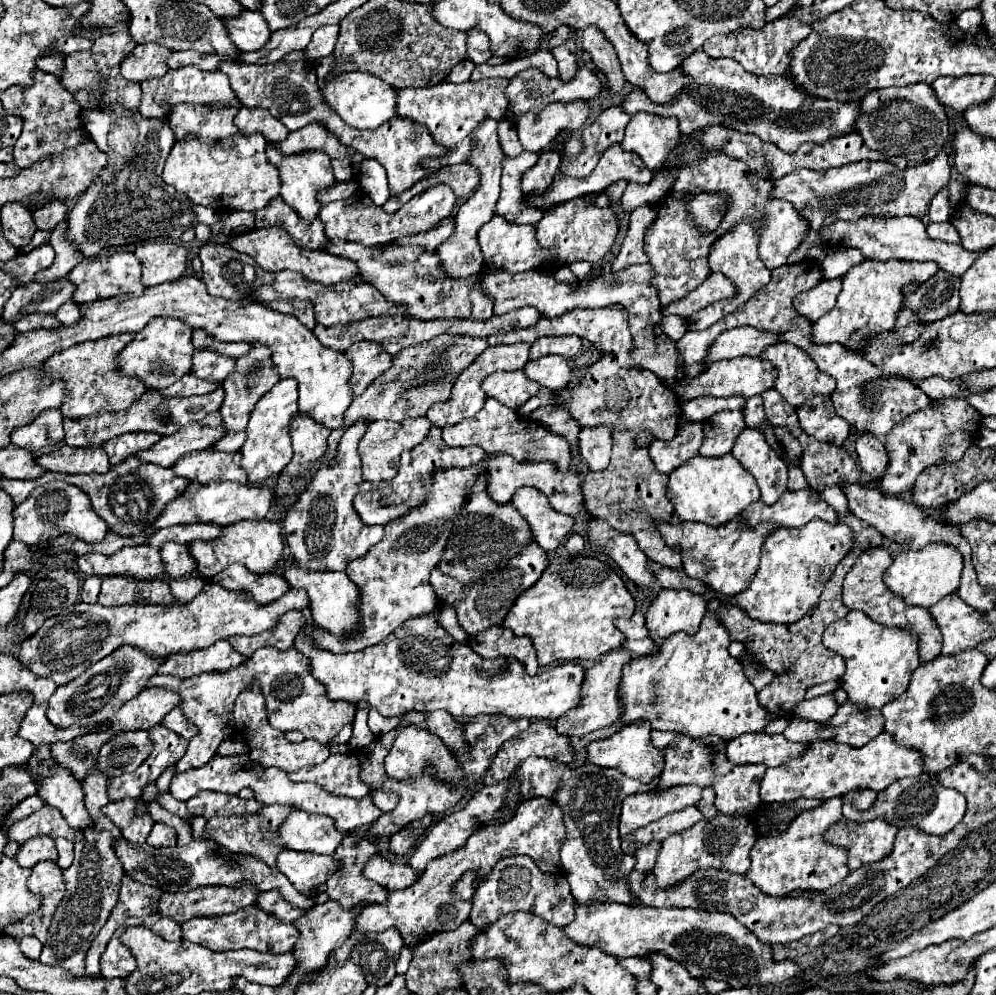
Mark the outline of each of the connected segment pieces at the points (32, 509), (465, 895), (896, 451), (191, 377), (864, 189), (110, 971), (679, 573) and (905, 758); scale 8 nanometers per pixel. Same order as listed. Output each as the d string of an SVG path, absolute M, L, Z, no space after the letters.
M50 481L30 493L30 497L16 505L14 511L14 539L26 543L28 547L42 545L54 541L60 535L76 535L88 543L102 541L108 533L106 521L98 519L98 515L90 507L90 499L84 491L80 491L74 485L62 483L62 481Z
M466 873L454 887L454 895L462 897L462 899L472 899L472 893L474 893L474 873Z
M956 397L932 401L932 405L928 405L926 409L916 411L914 415L898 423L886 437L890 465L882 479L884 495L900 495L912 489L916 477L930 465L952 463L962 459L964 451L972 445L972 439L978 435L980 419L980 413L974 411L964 397Z
M188 373L186 377L182 377L178 383L162 389L160 393L166 397L188 397L188 395L208 395L212 391L216 391L220 387L220 383L208 383L206 379L198 379L194 373Z
M940 151L940 155L930 163L910 165L906 169L898 169L888 161L858 161L844 167L828 169L824 173L810 169L792 171L782 179L772 181L774 199L790 201L794 209L802 215L802 219L808 221L810 227L808 237L802 241L798 251L790 255L788 265L808 259L810 247L816 245L826 247L826 243L818 239L818 231L826 223L834 223L834 219L862 219L862 215L894 215L894 217L910 215L922 219L934 195L948 181L950 181L950 165L948 165L948 155L944 151Z
M124 927L118 929L112 935L112 939L110 939L110 943L108 943L108 947L106 947L106 951L104 951L102 959L100 959L100 973L106 979L128 977L136 969L134 955L120 943L122 933L124 933Z
M648 561L648 563L650 563L650 571L654 571L654 577L658 579L658 583L666 589L688 589L688 591L694 591L700 595L706 591L706 585L702 581L690 579L684 569L658 567L658 563L652 563L652 561Z
M880 733L858 749L834 741L816 741L804 755L768 769L762 779L760 795L764 803L788 803L800 797L830 799L846 795L856 787L882 791L902 777L916 777L922 773L922 755L918 755L918 751L910 751L910 747L898 747L892 735Z

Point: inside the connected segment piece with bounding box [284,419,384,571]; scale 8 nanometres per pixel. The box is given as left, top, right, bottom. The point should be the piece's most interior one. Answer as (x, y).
(324, 533)

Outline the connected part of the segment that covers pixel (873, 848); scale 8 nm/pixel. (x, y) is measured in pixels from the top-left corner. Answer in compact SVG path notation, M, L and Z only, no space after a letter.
M842 817L836 825L828 827L824 839L830 845L848 849L848 869L854 871L866 863L884 859L894 845L898 827L886 823L886 819L876 819L870 823L854 823Z

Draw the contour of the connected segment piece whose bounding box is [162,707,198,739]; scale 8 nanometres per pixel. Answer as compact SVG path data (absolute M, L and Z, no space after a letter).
M174 707L174 709L162 719L162 725L164 725L166 729L182 735L184 739L192 739L192 737L198 733L198 729L194 727L194 723L190 723L190 721L186 719L186 715L182 715L182 711L178 711L178 707Z

